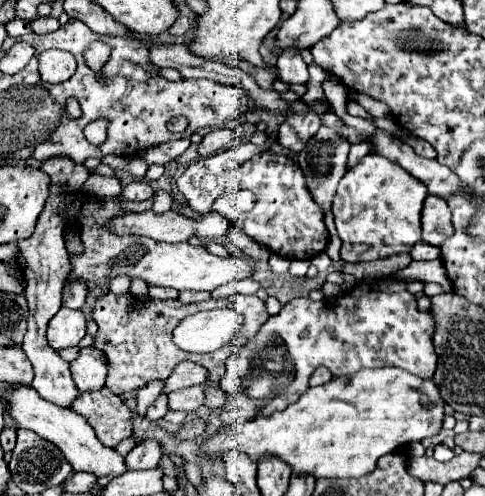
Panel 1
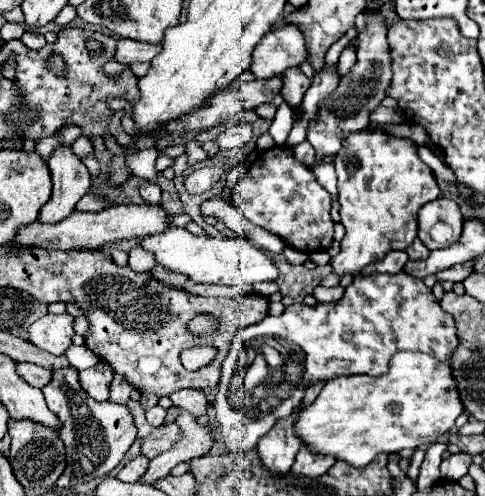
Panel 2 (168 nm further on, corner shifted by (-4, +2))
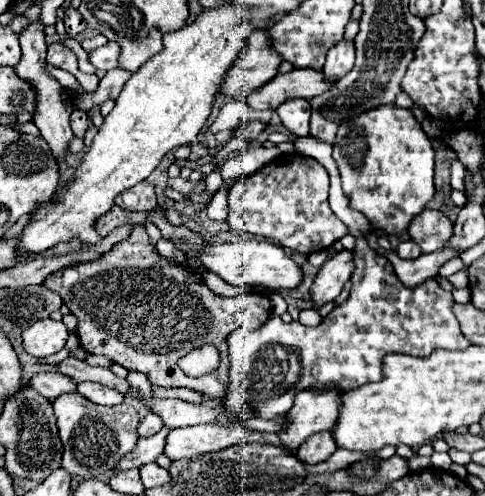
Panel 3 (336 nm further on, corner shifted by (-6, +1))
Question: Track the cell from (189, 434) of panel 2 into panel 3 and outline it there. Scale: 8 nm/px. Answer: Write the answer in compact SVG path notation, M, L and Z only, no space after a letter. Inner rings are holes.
M215 423L179 427L169 433L165 455L171 461L191 459L197 455L227 449L235 443L243 443L249 433L251 429L247 429L243 423L231 423L225 427L215 425Z

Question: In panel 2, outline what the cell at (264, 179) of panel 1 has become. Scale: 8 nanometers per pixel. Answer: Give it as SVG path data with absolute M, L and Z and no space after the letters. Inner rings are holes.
M287 146L271 148L257 156L249 170L239 178L233 190L233 204L251 224L277 234L285 244L301 252L311 254L327 250L333 242L335 224L329 216L331 196L317 182L309 166L301 164Z

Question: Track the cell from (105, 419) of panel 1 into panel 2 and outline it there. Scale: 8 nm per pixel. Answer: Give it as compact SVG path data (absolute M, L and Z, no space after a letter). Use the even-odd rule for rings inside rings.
M115 372L113 384L111 384L111 396L109 396L109 400L111 400L111 402L121 402L121 404L123 404L123 402L129 400L131 390L133 390L133 388L129 388L127 380L125 380L121 374Z

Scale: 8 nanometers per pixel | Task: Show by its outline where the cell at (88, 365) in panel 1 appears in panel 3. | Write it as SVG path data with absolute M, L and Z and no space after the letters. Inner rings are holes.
M85 381L85 383L79 383L77 385L77 391L87 397L89 401L97 403L97 405L119 405L123 403L123 395L111 387L105 387L101 383L93 383L93 381Z

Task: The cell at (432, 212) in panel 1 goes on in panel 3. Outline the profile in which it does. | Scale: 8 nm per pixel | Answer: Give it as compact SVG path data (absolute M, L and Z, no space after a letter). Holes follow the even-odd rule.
M425 209L407 229L409 237L423 249L423 253L439 251L453 235L453 221L435 209Z

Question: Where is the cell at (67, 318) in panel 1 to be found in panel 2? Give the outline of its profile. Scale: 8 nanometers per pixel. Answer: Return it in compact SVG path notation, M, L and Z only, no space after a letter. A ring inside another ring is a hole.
M47 314L45 318L35 320L29 326L29 340L41 350L47 350L55 356L65 354L73 338L73 316L65 314Z

